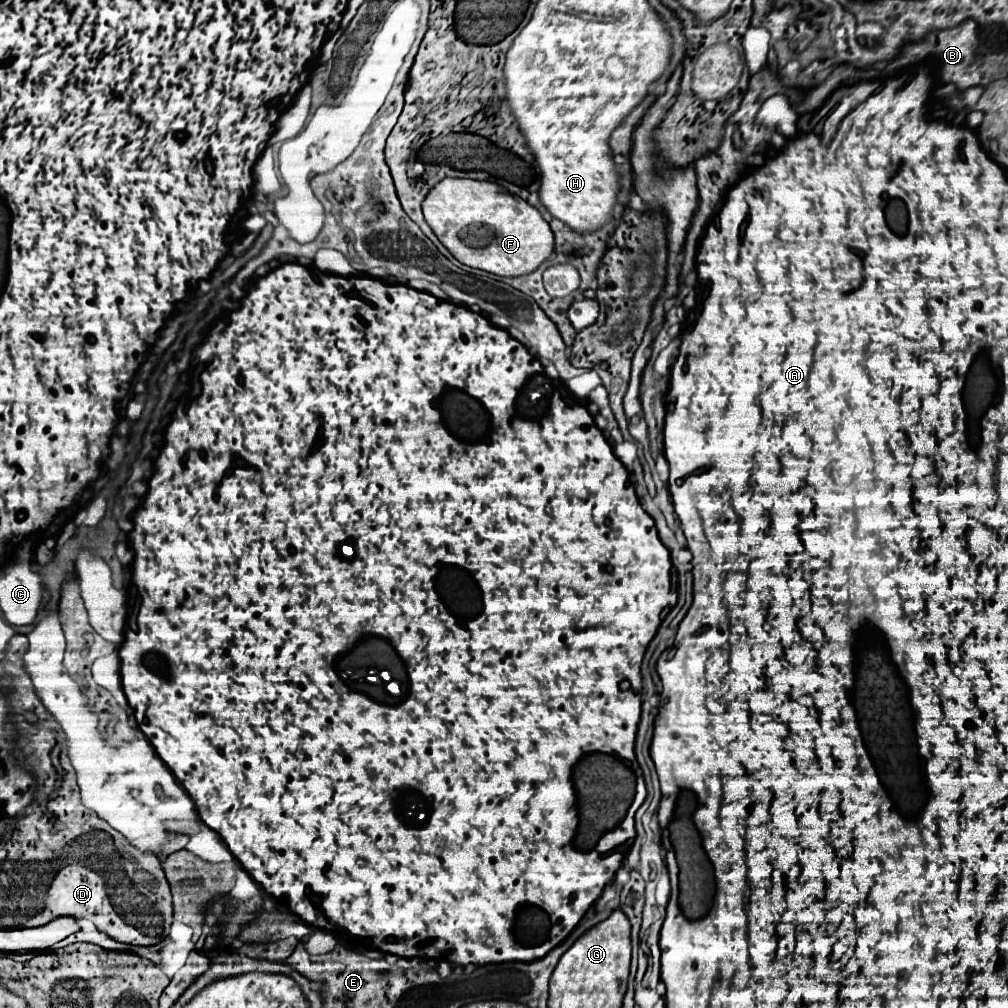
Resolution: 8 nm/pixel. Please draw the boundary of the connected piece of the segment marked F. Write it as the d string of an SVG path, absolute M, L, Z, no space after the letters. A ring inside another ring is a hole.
M447 177L425 197L423 215L459 263L487 273L501 277L527 275L553 253L553 231L541 213L493 181Z

